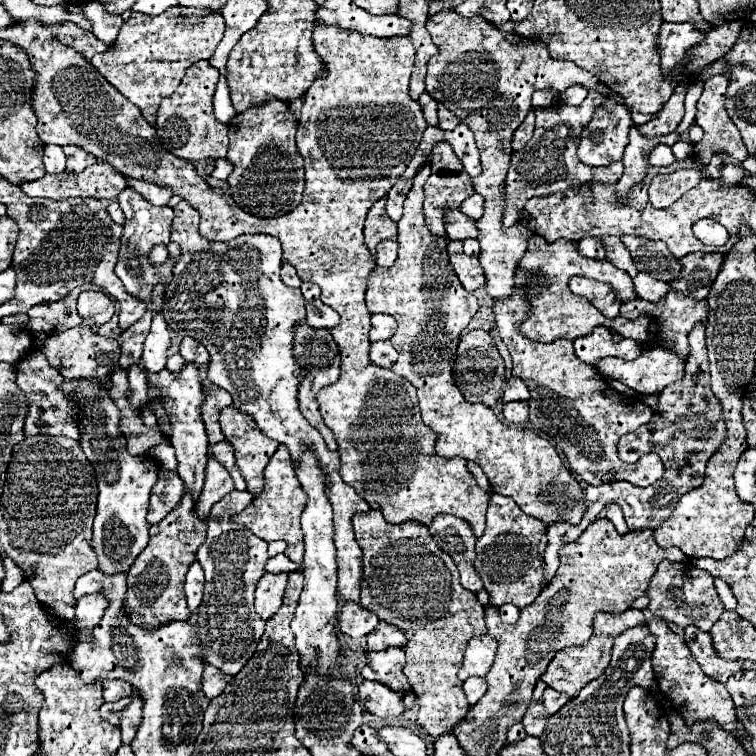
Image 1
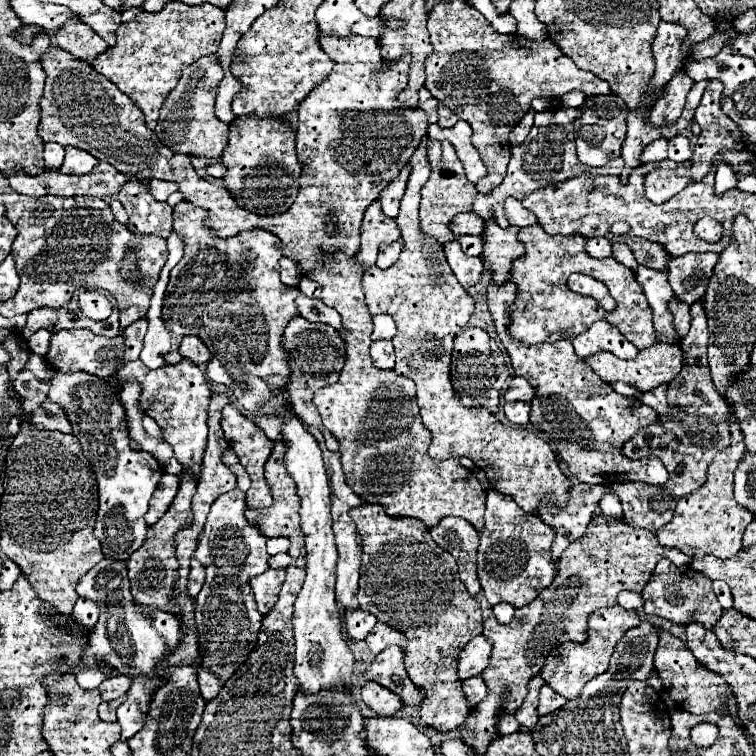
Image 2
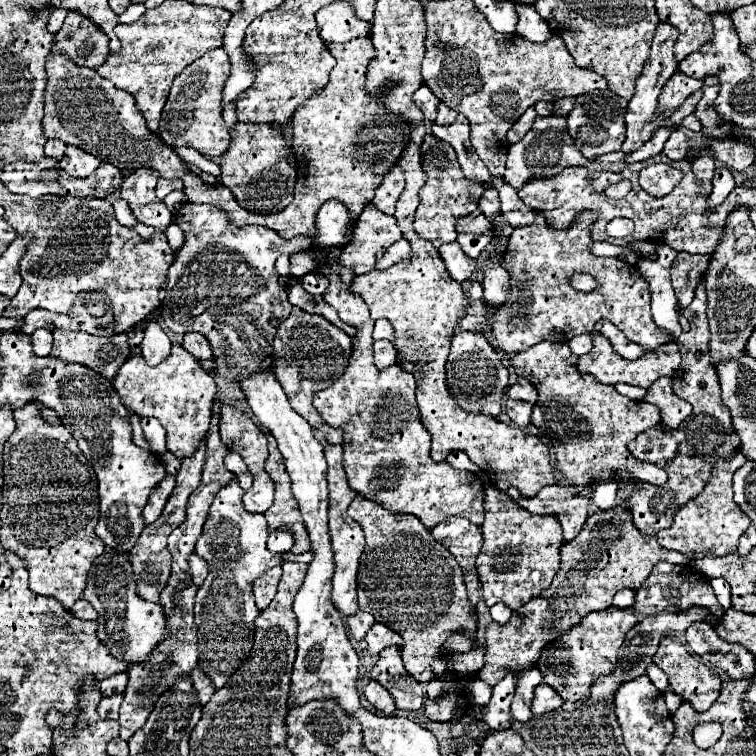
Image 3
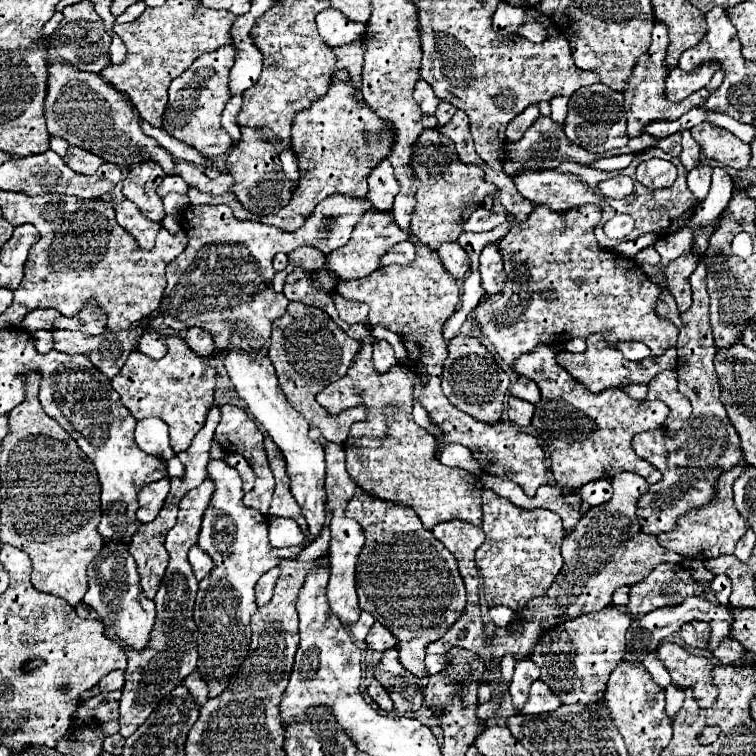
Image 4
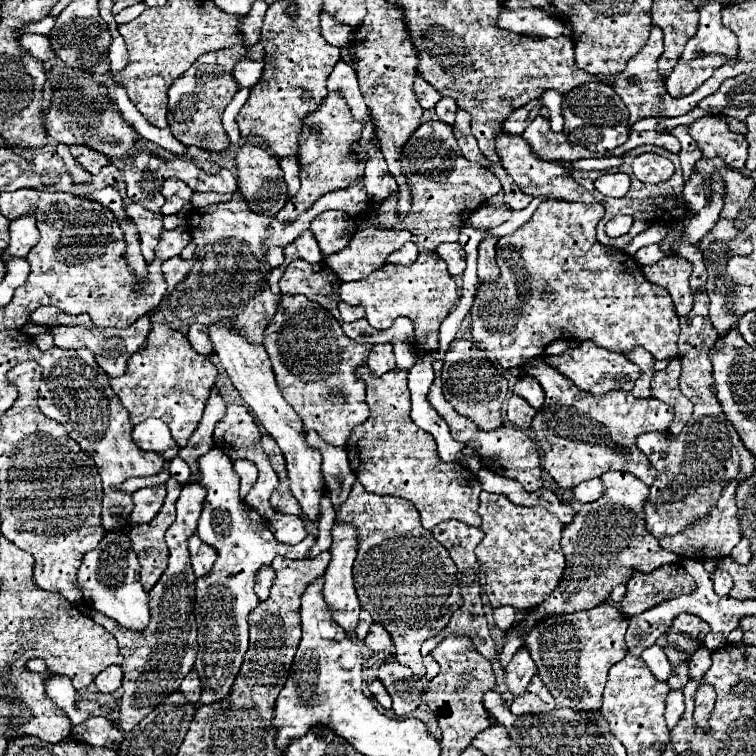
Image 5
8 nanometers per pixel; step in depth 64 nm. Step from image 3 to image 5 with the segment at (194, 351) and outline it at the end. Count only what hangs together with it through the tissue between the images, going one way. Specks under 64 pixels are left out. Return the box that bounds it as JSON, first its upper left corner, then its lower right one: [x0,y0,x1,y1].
[188,324,212,356]

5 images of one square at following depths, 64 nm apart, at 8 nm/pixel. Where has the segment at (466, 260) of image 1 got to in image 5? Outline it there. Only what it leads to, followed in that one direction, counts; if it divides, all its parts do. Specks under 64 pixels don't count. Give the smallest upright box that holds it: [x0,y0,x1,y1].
[436,244,466,276]

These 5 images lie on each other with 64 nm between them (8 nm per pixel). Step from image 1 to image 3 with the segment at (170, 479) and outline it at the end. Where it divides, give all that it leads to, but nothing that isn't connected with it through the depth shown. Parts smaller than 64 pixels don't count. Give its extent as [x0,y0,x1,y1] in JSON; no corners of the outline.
[144,476,176,524]

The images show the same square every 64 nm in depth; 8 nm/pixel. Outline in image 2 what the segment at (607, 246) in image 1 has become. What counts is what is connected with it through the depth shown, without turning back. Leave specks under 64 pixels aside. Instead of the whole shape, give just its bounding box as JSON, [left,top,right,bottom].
[612,242,638,272]

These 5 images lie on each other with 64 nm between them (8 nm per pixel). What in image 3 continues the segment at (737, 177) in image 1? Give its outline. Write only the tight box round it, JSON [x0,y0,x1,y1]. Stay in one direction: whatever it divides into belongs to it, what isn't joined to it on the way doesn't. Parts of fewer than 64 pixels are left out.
[708,166,736,209]

